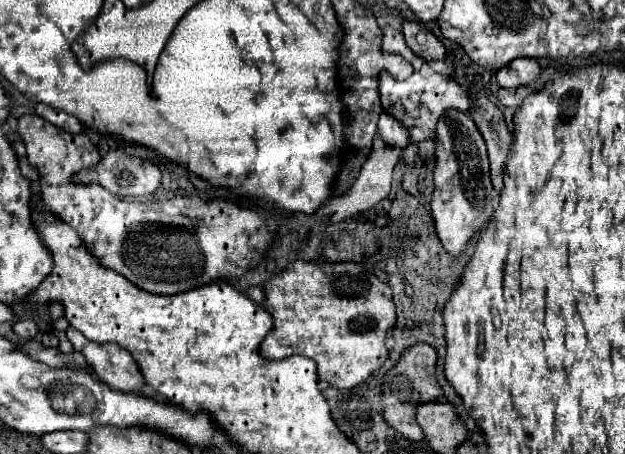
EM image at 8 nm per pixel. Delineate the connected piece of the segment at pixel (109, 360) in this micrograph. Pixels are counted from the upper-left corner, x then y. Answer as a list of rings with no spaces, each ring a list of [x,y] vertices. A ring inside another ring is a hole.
[[[68,328],[66,336],[72,342],[74,350],[84,354],[88,368],[94,376],[98,376],[98,380],[120,392],[144,390],[144,376],[140,376],[136,360],[132,360],[132,356],[124,348],[120,348],[118,344],[96,344],[80,336],[76,328]]]

